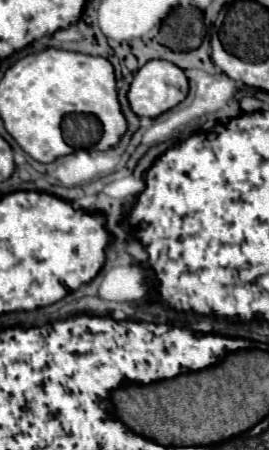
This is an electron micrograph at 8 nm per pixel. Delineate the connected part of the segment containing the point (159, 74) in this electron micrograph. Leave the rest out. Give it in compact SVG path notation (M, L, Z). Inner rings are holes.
M147 61L129 89L131 109L139 117L159 117L179 105L189 93L189 81L181 67L169 61Z

